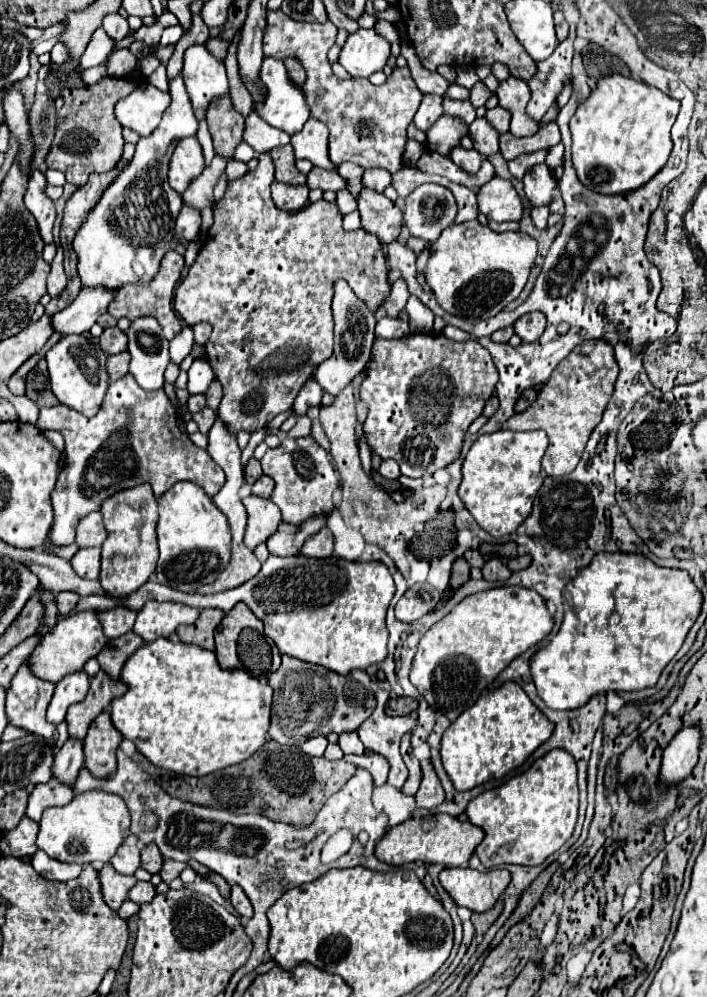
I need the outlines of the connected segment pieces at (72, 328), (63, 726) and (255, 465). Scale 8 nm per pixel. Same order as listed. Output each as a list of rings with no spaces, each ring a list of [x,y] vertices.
[[[103,287],[95,291],[83,289],[69,307],[51,317],[51,329],[59,335],[79,335],[89,331],[97,317],[107,311],[107,305],[113,301],[113,297],[115,291],[103,291]]]
[[[63,720],[59,725],[57,725],[58,739],[55,744],[51,747],[52,754],[55,756],[56,753],[60,750],[66,740],[69,738],[67,731],[67,722]]]
[[[251,459],[249,465],[247,465],[247,469],[245,469],[245,481],[253,485],[261,475],[263,475],[263,471],[261,471],[261,463],[259,463],[257,459]]]

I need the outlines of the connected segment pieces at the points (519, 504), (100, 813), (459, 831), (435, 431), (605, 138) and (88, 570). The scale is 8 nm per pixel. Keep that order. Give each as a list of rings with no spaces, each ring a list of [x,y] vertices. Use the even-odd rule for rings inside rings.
[[[497,431],[489,435],[481,435],[469,449],[463,461],[463,481],[459,485],[459,497],[473,519],[493,537],[503,537],[513,533],[531,513],[533,499],[543,485],[546,474],[542,469],[542,459],[549,445],[545,431],[529,431],[529,433],[513,433],[513,431]]]
[[[87,791],[75,795],[69,805],[49,807],[43,811],[43,817],[39,821],[37,847],[45,851],[51,859],[65,863],[87,865],[97,859],[109,861],[111,855],[115,855],[117,847],[127,837],[129,823],[131,823],[129,811],[119,795],[109,795],[103,791]]]
[[[431,815],[423,819],[409,819],[391,827],[375,847],[379,861],[389,865],[405,865],[411,861],[439,863],[443,867],[467,867],[469,857],[483,839],[483,829],[469,821],[459,821],[451,815]]]
[[[413,333],[401,339],[377,337],[371,349],[369,363],[365,367],[365,379],[359,389],[359,397],[369,409],[363,423],[363,435],[369,449],[381,459],[395,459],[401,467],[401,473],[407,477],[423,477],[447,467],[459,457],[465,433],[469,425],[483,413],[487,399],[495,391],[497,379],[499,375],[489,351],[475,339],[457,343],[447,339],[443,333]],[[415,415],[447,415],[447,419],[439,425],[433,421],[419,421]]]
[[[609,75],[597,81],[597,89],[591,91],[587,101],[581,103],[577,113],[571,117],[571,135],[573,135],[573,165],[579,181],[603,195],[627,193],[643,187],[655,173],[659,173],[669,155],[671,155],[671,127],[679,113],[679,103],[665,93],[657,91],[643,81],[635,81],[623,75]]]
[[[79,549],[77,555],[71,559],[71,565],[75,573],[83,579],[99,579],[99,559],[101,559],[101,549]]]

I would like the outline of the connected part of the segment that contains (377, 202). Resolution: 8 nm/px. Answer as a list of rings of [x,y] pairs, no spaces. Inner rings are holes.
[[[363,187],[357,195],[359,211],[361,211],[361,225],[367,233],[373,233],[381,239],[383,245],[395,241],[401,233],[401,209],[389,201],[383,193],[375,193]]]

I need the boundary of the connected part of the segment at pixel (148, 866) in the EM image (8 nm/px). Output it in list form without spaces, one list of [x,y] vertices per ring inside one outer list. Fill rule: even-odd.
[[[155,843],[145,845],[143,851],[141,851],[141,867],[145,871],[149,871],[151,875],[155,875],[155,873],[161,871],[161,865],[163,865],[163,857],[161,857],[159,849],[155,847]]]

